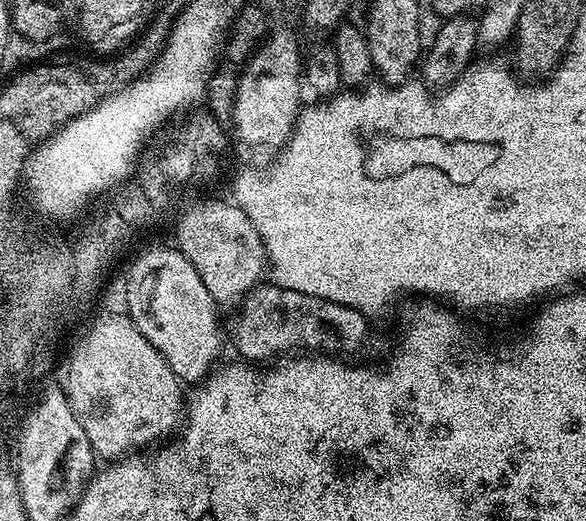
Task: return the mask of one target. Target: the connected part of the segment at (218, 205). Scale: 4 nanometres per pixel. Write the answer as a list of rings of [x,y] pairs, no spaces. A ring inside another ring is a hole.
[[[204,197],[190,202],[176,221],[174,240],[175,248],[194,263],[194,271],[198,271],[202,283],[206,283],[206,291],[210,291],[213,301],[221,306],[231,301],[243,302],[246,294],[261,284],[263,277],[260,276],[266,273],[264,244],[254,223],[239,205],[228,201]]]

